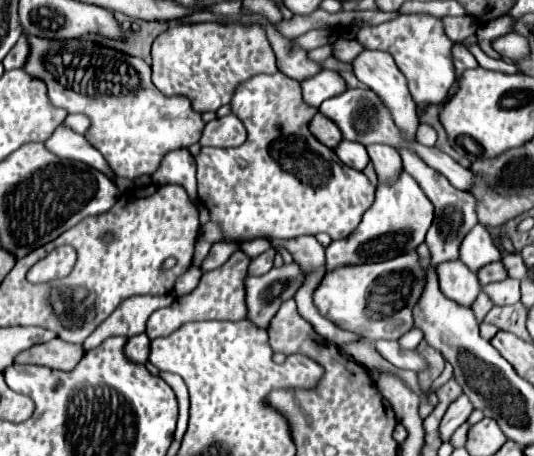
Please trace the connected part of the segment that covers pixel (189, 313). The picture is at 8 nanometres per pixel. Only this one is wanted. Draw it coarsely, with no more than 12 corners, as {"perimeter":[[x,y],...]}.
{"perimeter":[[235,251],[147,321],[149,339],[191,321],[241,321],[249,261]]}

